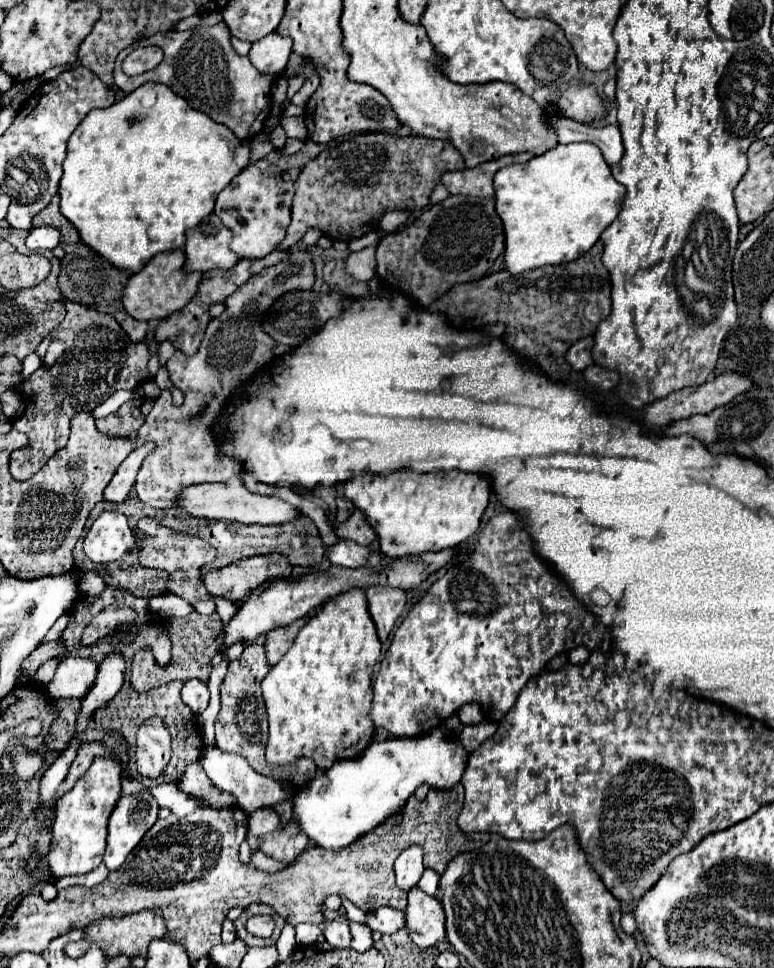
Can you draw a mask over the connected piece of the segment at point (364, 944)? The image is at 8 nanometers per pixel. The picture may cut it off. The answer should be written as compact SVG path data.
M347 916L345 919L348 921L351 929L352 940L350 948L357 952L365 952L370 949L373 945L371 929L365 924L350 921Z

